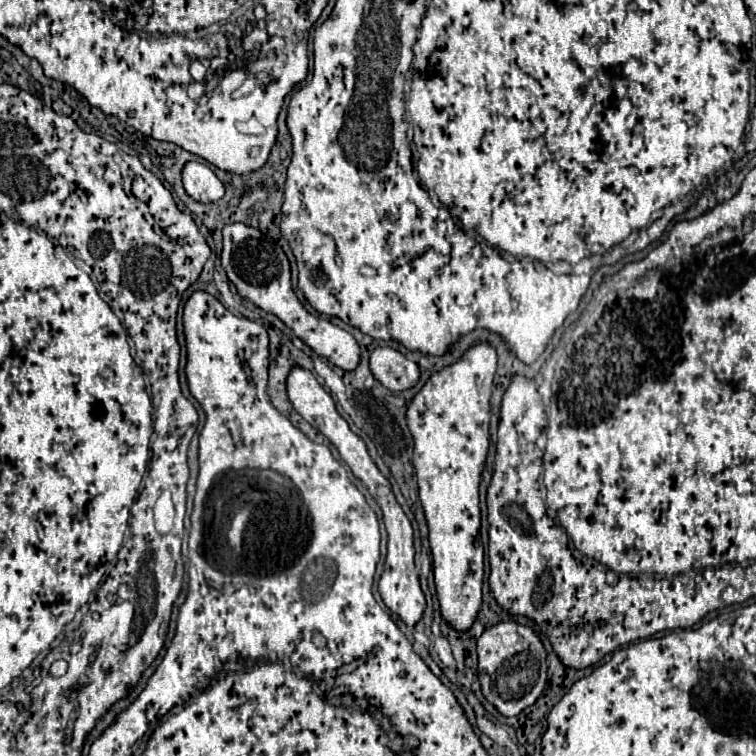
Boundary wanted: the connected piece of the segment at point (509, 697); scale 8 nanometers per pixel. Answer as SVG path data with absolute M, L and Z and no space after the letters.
M513 620L489 626L477 640L477 654L479 654L479 682L483 696L503 716L517 716L521 710L531 706L545 690L547 652L533 628Z

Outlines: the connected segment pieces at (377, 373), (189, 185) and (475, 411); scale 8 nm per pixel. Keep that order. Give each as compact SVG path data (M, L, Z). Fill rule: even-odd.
M393 348L373 350L371 372L391 392L409 390L419 382L419 366Z
M187 162L183 168L183 186L185 192L203 204L217 202L223 198L225 188L221 180L215 176L215 172L201 162Z
M477 344L469 348L463 360L453 366L435 372L421 392L407 406L407 426L413 434L413 466L419 484L419 500L429 524L429 544L433 554L433 574L437 586L437 598L443 618L459 632L473 626L481 608L481 584L483 584L483 550L475 546L481 526L479 508L479 484L489 456L489 396L493 376L497 368L497 354L489 344Z

